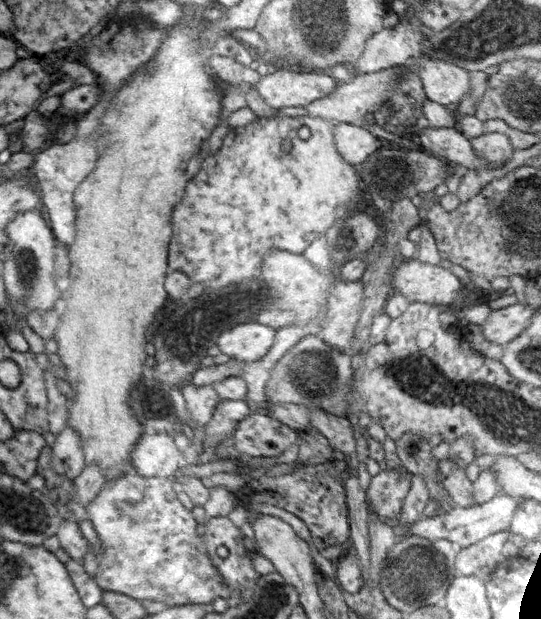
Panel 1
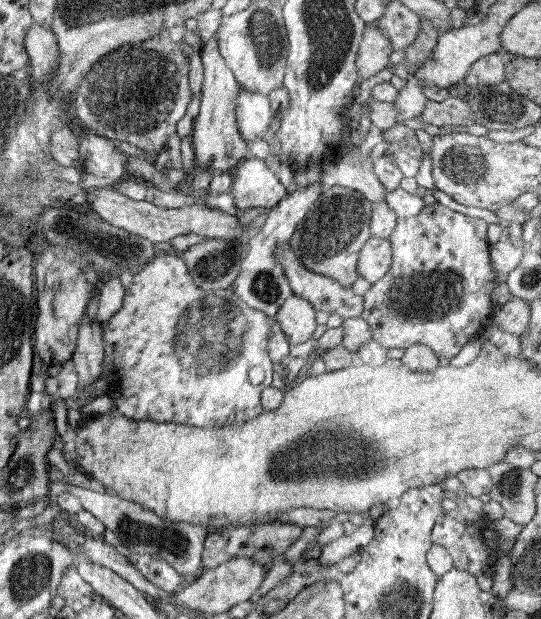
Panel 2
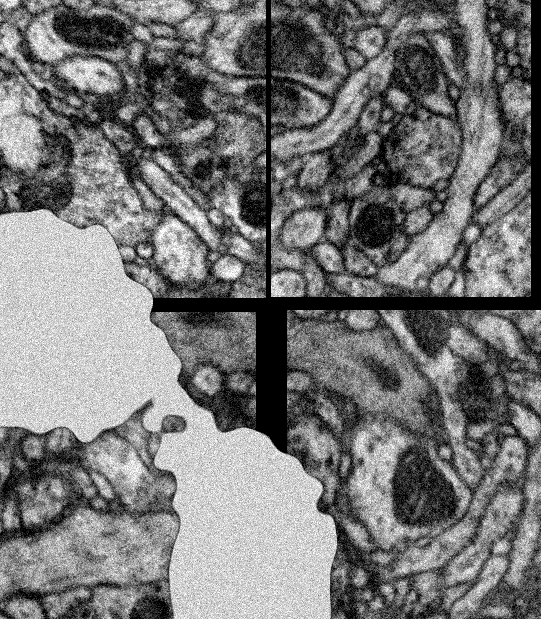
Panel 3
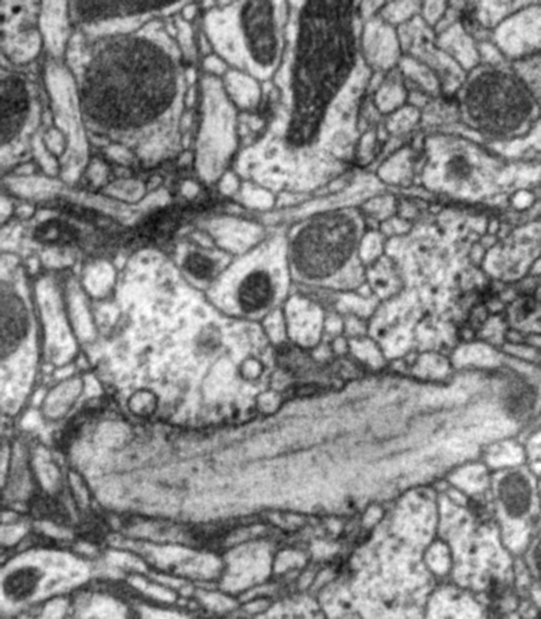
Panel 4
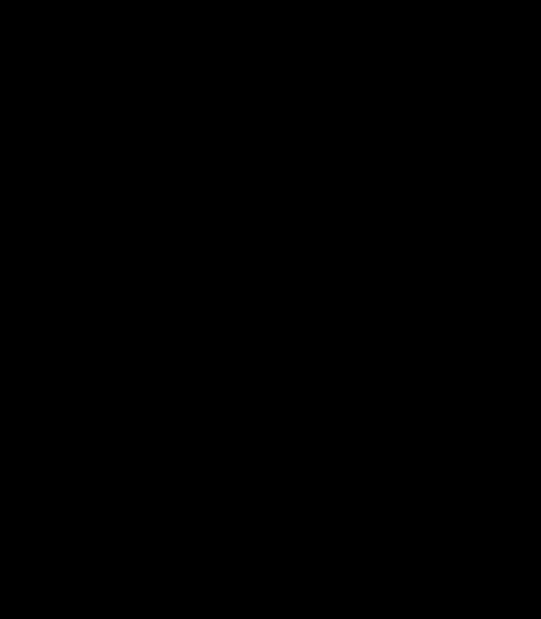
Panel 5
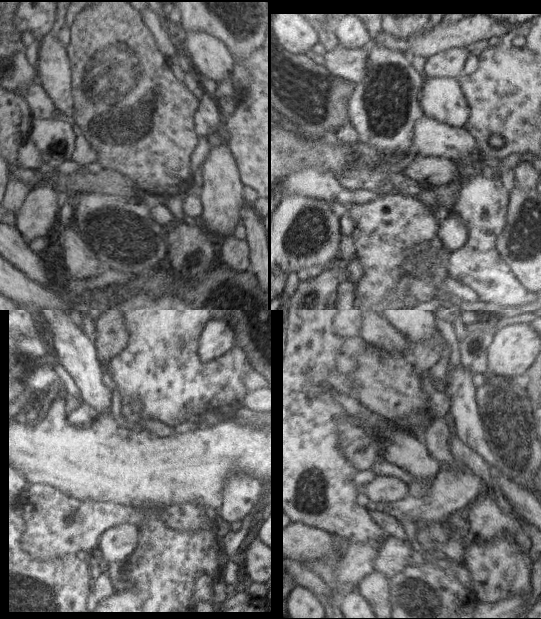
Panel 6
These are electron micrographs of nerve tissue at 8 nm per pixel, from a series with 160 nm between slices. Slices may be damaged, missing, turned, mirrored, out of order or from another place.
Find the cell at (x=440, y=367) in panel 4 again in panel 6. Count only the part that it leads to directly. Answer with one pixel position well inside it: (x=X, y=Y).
(x=442, y=98)

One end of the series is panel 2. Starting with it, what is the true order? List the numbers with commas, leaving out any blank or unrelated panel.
2, 4, 1, 6, 3

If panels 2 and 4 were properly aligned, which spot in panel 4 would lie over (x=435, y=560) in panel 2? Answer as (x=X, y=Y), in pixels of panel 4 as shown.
(x=431, y=566)

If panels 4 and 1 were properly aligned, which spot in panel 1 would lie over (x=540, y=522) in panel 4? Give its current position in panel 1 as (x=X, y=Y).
(x=6, y=534)

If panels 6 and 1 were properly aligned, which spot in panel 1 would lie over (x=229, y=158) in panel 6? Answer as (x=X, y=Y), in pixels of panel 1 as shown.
(x=430, y=298)

